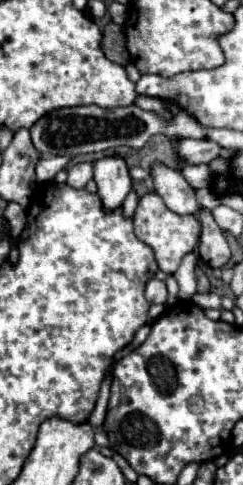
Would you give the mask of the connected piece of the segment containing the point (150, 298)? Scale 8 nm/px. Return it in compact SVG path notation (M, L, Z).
M149 280L147 288L145 288L145 298L151 304L167 304L167 286L163 280Z

